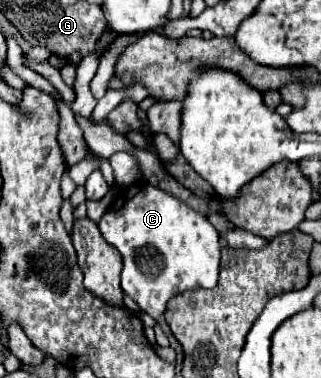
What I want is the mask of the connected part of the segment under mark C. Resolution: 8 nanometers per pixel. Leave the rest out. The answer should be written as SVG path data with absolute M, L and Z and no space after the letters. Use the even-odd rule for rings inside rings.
M144 182L144 186L134 186L130 192L132 194L124 194L122 208L110 208L108 214L102 216L98 226L106 242L112 244L122 256L124 270L121 272L120 284L124 294L128 294L148 316L158 320L172 296L186 290L216 286L220 268L220 234L204 214L196 212L172 194L150 186L148 182Z

